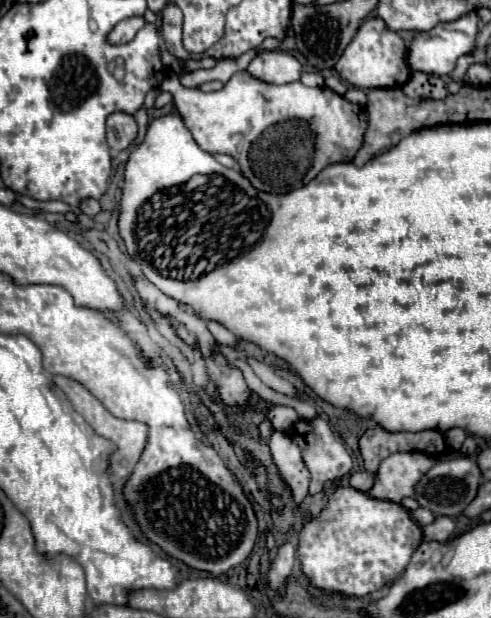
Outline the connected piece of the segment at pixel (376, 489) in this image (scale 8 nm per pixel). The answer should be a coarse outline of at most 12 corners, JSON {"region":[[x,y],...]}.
{"region":[[420,451],[380,463],[368,495],[400,503],[434,459]]}

